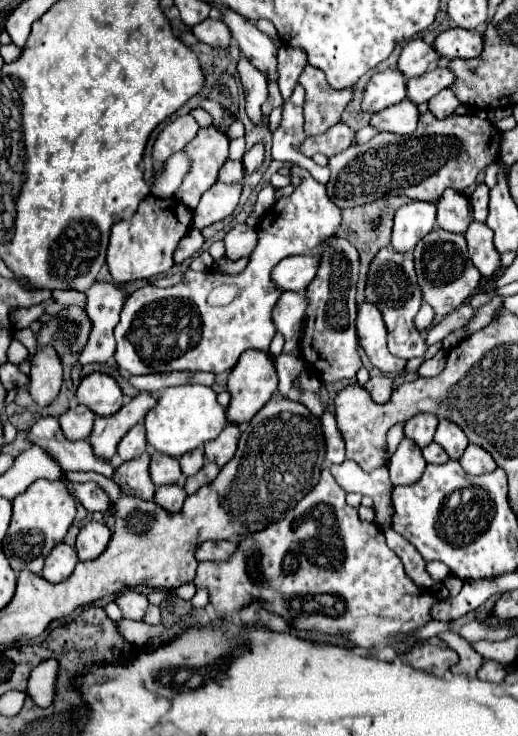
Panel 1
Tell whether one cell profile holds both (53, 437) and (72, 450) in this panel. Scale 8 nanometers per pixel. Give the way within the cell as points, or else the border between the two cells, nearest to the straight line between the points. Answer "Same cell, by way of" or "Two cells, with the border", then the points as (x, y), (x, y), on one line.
Same cell, by way of (60, 445)

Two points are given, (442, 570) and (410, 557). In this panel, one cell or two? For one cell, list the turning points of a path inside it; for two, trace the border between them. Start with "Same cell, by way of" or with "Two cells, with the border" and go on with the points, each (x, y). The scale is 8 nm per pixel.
Two cells, with the border (427, 562), (426, 569), (428, 570), (428, 573), (435, 580), (443, 581)

